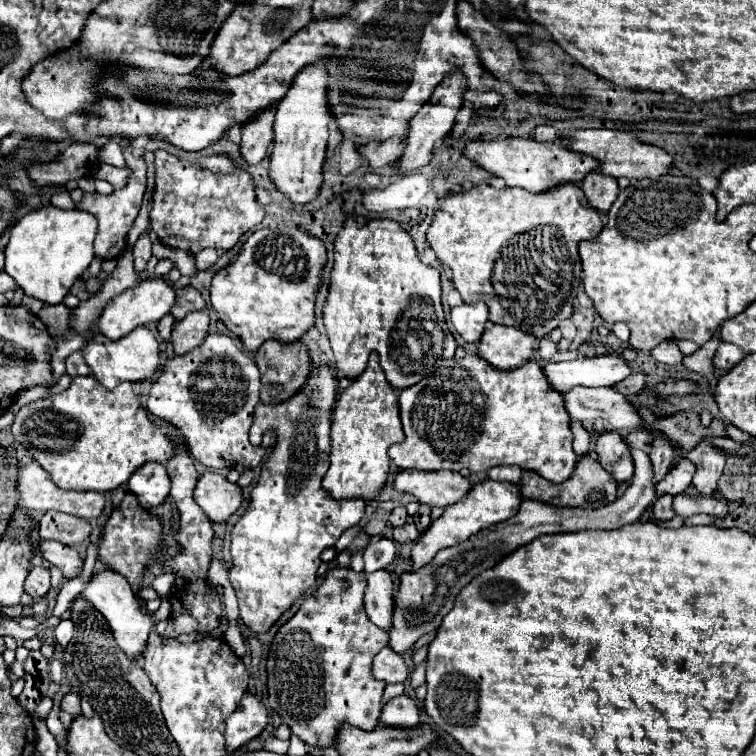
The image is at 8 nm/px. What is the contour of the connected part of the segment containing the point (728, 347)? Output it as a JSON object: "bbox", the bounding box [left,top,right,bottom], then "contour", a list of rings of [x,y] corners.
{"bbox":[712,342,744,370],"contour":[[[720,342],[720,344],[718,344],[718,350],[716,350],[714,358],[712,358],[712,364],[714,364],[714,368],[730,370],[730,368],[734,368],[742,358],[744,358],[744,352],[742,352],[738,346]]]}

